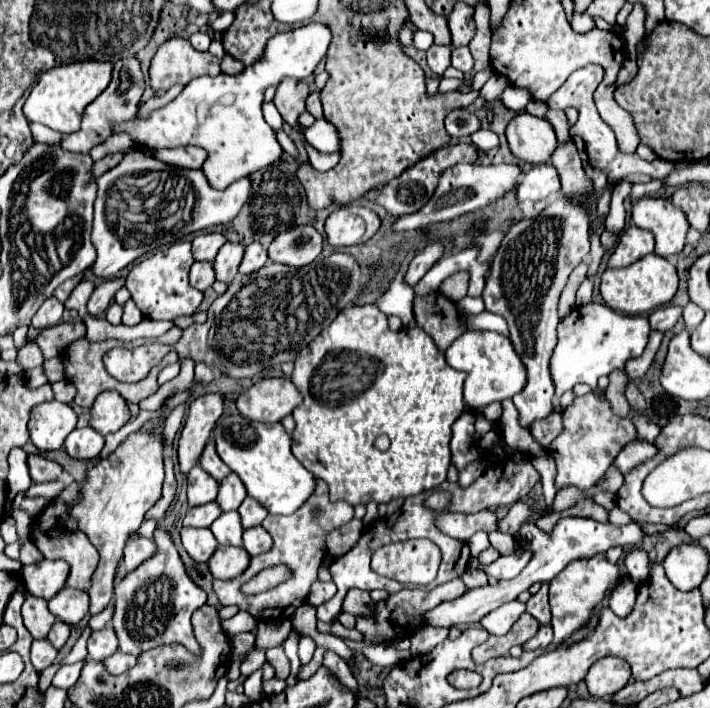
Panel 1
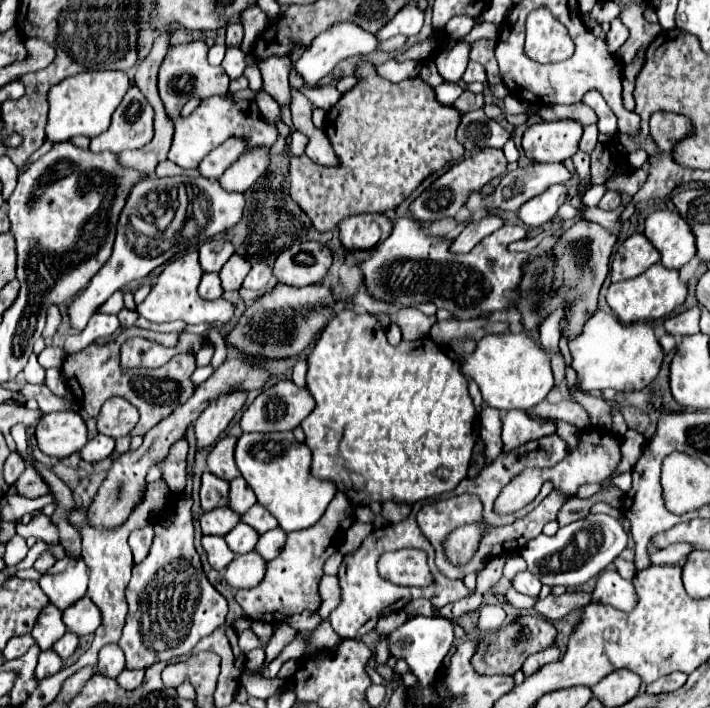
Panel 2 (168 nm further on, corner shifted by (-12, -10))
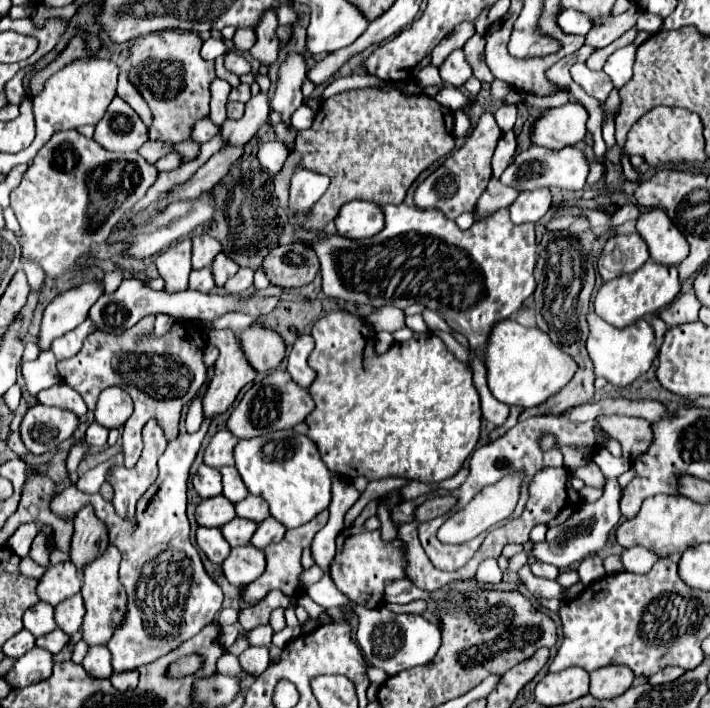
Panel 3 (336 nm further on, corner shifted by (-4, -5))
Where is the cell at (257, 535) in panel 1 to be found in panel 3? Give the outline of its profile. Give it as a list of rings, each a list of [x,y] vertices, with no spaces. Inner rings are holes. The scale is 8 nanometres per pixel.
[[[268,517],[268,519],[264,519],[258,525],[258,529],[252,535],[252,541],[250,543],[254,547],[258,547],[258,549],[264,549],[266,545],[270,545],[274,541],[280,541],[284,537],[284,533],[286,533],[286,527],[282,523],[278,523],[274,517]]]

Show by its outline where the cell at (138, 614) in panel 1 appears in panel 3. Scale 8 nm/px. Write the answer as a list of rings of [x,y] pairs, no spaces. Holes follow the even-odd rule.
[[[208,419],[194,435],[180,435],[168,445],[158,461],[158,479],[138,501],[136,527],[124,527],[126,521],[114,513],[110,501],[100,493],[88,495],[74,485],[62,489],[52,499],[52,511],[60,517],[74,517],[74,513],[90,503],[96,515],[110,529],[110,543],[122,553],[120,583],[128,593],[128,605],[124,621],[116,627],[116,633],[108,641],[112,653],[112,669],[116,673],[138,669],[152,663],[158,657],[170,653],[180,643],[194,637],[202,627],[214,621],[222,605],[222,589],[208,577],[200,561],[198,551],[190,543],[190,523],[186,517],[186,483],[190,465],[200,449],[202,437],[208,429]]]

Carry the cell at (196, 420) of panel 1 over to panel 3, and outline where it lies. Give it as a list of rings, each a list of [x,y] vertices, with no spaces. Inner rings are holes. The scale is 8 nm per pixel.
[[[206,329],[204,331],[204,339],[208,345],[214,345],[218,347],[220,351],[220,357],[214,365],[214,377],[210,379],[208,383],[208,389],[202,397],[202,411],[204,411],[204,417],[212,419],[216,415],[222,415],[224,411],[228,411],[236,399],[236,395],[240,393],[240,389],[250,383],[254,377],[256,377],[256,371],[248,365],[248,361],[244,359],[244,353],[240,351],[240,341],[238,341],[238,335],[234,331],[228,331],[228,329],[222,329],[222,331],[212,331],[212,329]]]

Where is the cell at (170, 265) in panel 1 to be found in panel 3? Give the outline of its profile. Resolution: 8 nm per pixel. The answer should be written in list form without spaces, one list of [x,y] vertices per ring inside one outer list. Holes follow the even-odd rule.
[[[182,239],[158,255],[156,267],[160,277],[164,279],[166,293],[178,293],[188,289],[188,275],[192,271],[190,249],[192,249],[192,241]]]

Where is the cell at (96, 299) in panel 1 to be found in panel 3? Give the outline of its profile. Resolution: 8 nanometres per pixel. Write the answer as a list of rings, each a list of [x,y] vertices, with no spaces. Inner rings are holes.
[[[88,319],[82,321],[80,327],[68,331],[64,337],[60,337],[60,339],[56,339],[56,341],[52,343],[52,353],[56,355],[58,361],[76,355],[76,353],[80,351],[80,347],[82,347],[82,341],[84,341],[90,333],[94,333],[94,331],[96,331],[96,325],[92,325],[92,321],[88,321]]]

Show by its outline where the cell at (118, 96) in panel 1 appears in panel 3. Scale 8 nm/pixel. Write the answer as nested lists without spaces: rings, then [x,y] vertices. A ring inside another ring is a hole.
[[[114,97],[106,115],[96,125],[94,141],[108,151],[138,151],[148,141],[148,129],[124,99]]]

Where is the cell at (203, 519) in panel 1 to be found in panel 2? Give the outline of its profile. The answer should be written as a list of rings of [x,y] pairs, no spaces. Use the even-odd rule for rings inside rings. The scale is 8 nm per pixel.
[[[220,506],[200,516],[202,532],[214,534],[214,536],[226,536],[238,522],[240,522],[240,516],[230,506]]]

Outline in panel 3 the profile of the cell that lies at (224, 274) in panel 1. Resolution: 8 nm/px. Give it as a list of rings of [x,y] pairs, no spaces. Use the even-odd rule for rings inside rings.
[[[218,253],[218,257],[214,257],[214,263],[212,263],[212,273],[214,273],[214,281],[218,287],[222,287],[240,267],[228,259],[224,253]]]

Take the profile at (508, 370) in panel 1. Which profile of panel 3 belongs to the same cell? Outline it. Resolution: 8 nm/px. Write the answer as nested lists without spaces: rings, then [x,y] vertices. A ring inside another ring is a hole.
[[[504,319],[496,323],[484,347],[486,381],[492,395],[506,405],[536,407],[550,395],[560,391],[576,371],[576,363],[556,349],[556,345],[536,327],[522,327],[516,321]]]

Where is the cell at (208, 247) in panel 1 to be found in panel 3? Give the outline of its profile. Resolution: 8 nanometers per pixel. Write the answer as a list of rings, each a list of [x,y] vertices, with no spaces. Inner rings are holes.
[[[210,235],[192,237],[192,269],[202,269],[212,265],[214,257],[222,251],[222,245]]]

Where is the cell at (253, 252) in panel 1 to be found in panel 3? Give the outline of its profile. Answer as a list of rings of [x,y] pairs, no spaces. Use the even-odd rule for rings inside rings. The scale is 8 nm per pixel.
[[[242,267],[234,277],[230,277],[224,285],[226,293],[232,293],[232,295],[240,295],[244,291],[248,291],[252,287],[252,281],[254,281],[254,269],[250,267]]]

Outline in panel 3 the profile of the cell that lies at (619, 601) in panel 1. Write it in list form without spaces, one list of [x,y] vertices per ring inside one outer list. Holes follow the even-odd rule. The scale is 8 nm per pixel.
[[[591,555],[582,561],[577,569],[580,581],[585,586],[591,585],[595,581],[606,575],[603,561],[597,555]]]

